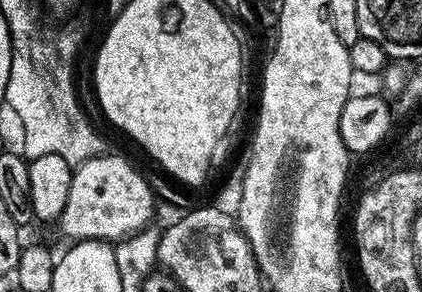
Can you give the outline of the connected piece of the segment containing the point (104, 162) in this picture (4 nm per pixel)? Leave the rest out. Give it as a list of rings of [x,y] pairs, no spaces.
[[[103,153],[74,169],[68,202],[58,227],[69,240],[108,240],[112,243],[147,228],[155,218],[156,198],[139,171],[118,155]]]

